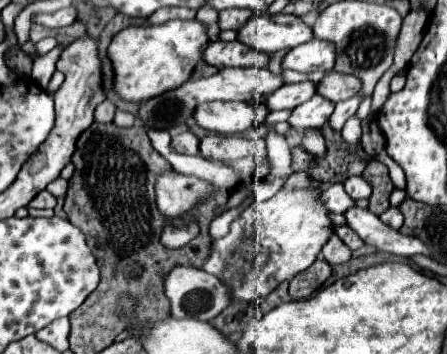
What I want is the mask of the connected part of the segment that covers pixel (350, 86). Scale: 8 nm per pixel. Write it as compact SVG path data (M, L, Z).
M329 71L321 83L317 83L317 93L333 103L355 97L361 91L361 79L355 75L345 75L337 71Z

